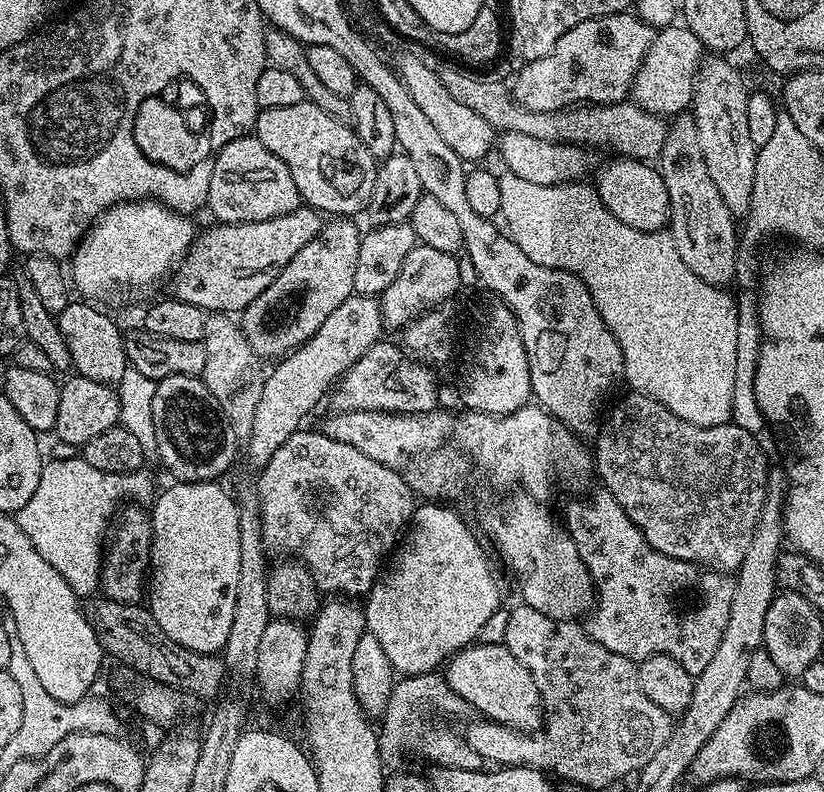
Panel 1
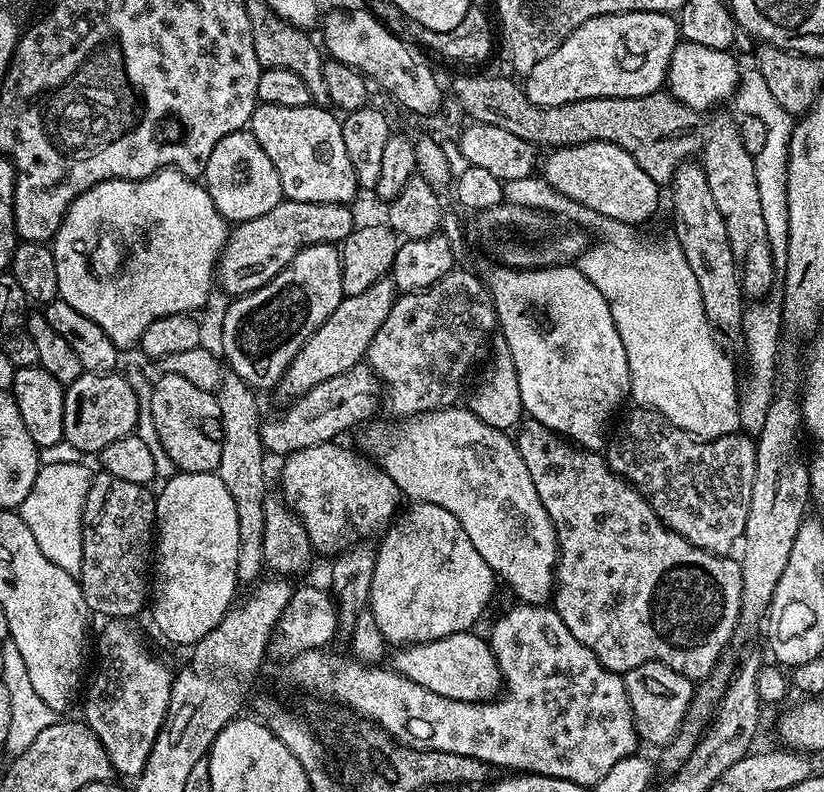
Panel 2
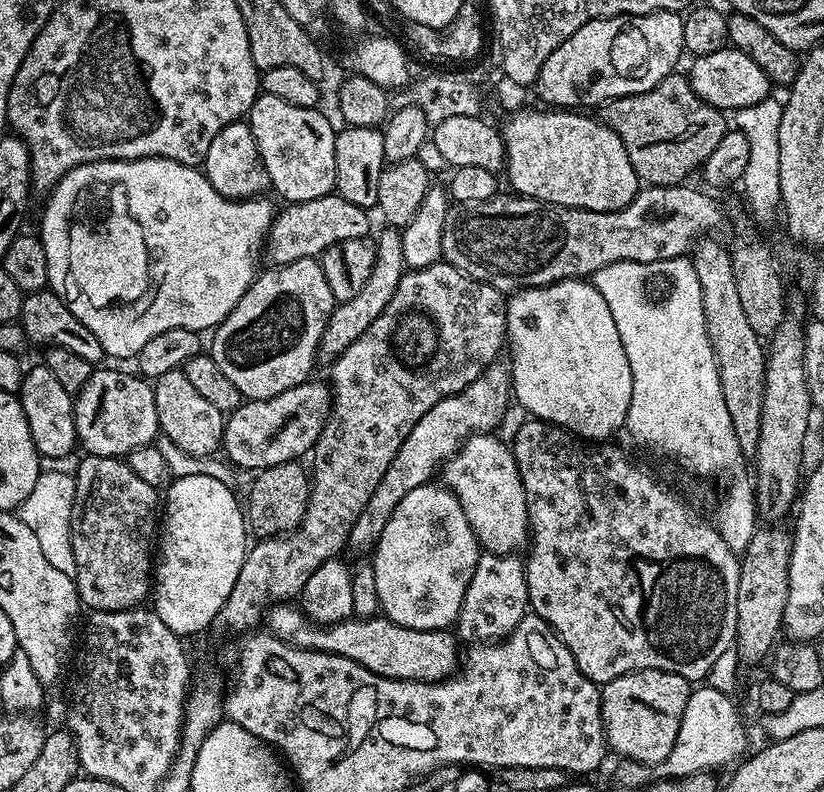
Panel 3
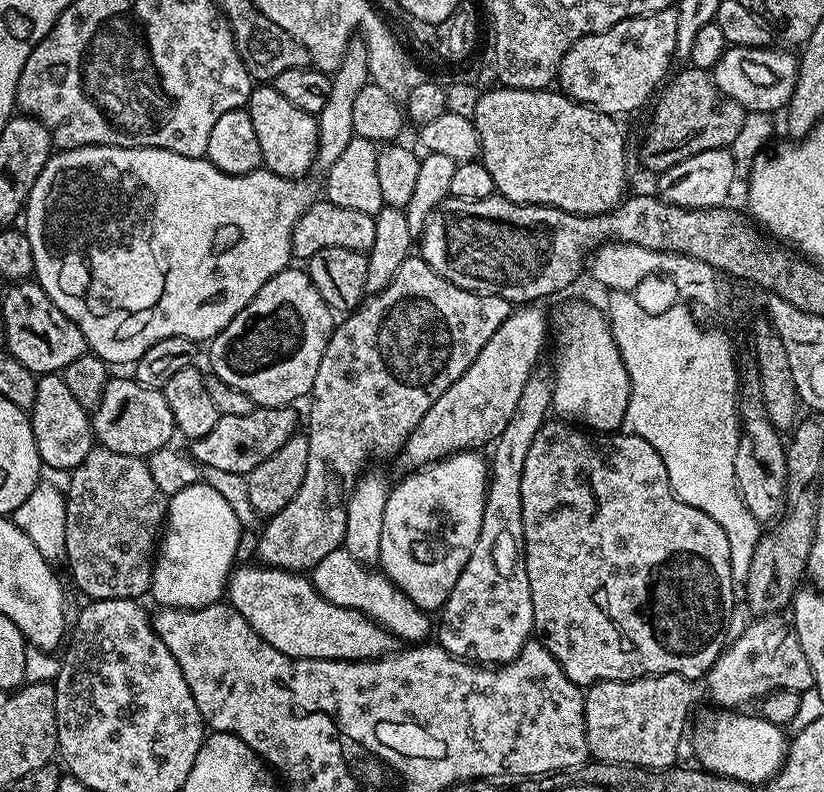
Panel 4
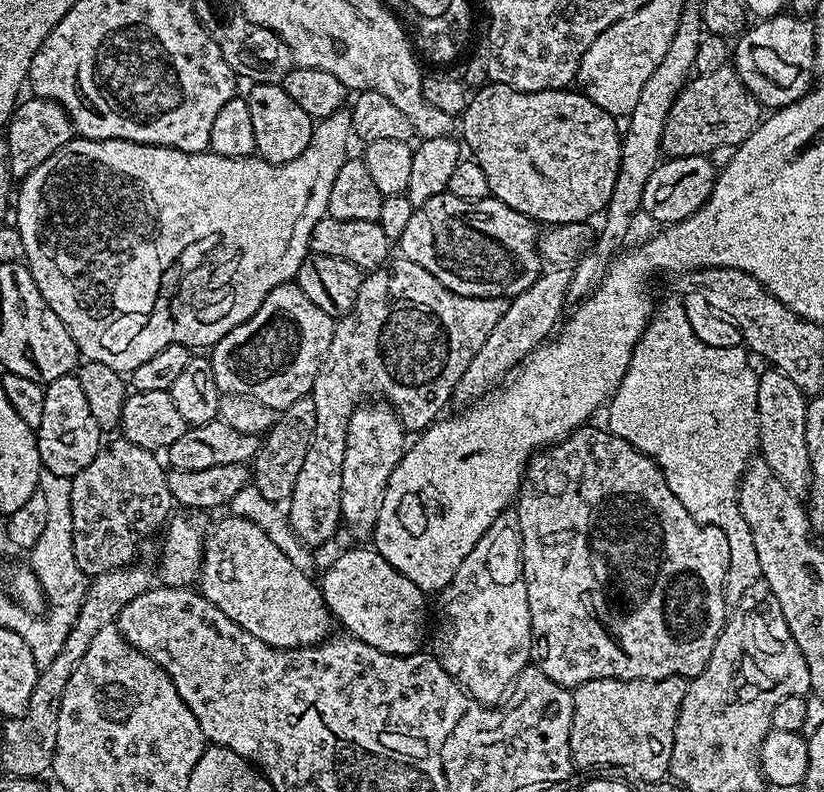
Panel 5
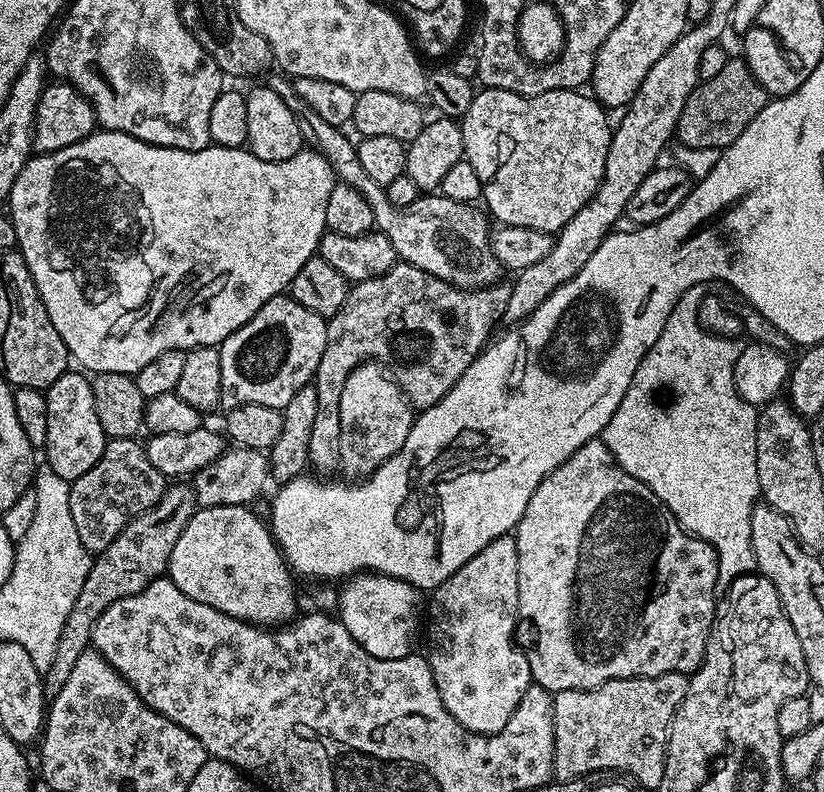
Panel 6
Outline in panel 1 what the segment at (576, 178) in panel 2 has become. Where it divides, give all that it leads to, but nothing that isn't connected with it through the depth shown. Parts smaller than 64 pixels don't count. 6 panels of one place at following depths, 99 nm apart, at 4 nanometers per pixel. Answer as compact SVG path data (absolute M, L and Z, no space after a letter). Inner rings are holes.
M612 158L609 164L600 168L594 179L596 193L602 198L606 210L618 218L618 222L626 222L634 230L643 232L659 232L670 224L670 194L666 194L666 182L659 171L651 163L631 158Z

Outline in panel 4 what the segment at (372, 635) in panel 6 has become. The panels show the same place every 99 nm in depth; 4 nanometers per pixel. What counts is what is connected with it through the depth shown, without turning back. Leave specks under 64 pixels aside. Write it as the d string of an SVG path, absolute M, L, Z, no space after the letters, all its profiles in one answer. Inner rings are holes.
M342 546L326 554L326 558L322 558L322 562L318 562L315 568L311 569L310 579L318 594L322 594L322 598L334 602L334 606L346 606L364 612L369 620L381 624L397 639L424 642L433 631L433 621L428 621L431 620L429 613L417 607L393 580L384 575L383 571L369 571L365 565L350 558L350 554Z

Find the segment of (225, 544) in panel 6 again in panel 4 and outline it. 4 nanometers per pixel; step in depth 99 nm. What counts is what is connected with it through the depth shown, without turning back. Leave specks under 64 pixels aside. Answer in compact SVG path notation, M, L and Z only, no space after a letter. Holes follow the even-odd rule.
M259 562L242 564L233 567L232 575L228 578L227 603L238 614L242 614L248 625L266 643L274 646L274 650L295 660L378 660L397 651L398 640L391 632L375 620L369 620L364 612L346 606L334 606L334 602L322 598L307 575L287 572L285 568L270 568Z

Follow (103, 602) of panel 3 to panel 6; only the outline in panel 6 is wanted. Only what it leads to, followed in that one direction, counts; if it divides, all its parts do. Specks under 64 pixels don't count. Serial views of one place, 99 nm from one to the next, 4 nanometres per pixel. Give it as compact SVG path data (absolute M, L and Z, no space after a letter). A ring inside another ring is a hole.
M136 438L109 439L102 450L102 458L98 458L82 478L71 481L70 515L78 529L78 538L82 538L82 546L86 546L89 554L106 550L135 516L153 508L162 498L166 477L154 470L144 444L138 441Z

